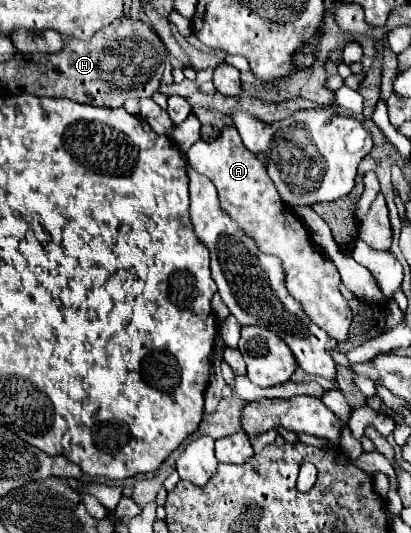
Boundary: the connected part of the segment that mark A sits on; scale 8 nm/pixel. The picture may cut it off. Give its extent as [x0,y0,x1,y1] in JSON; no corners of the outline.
[187,127,351,341]

